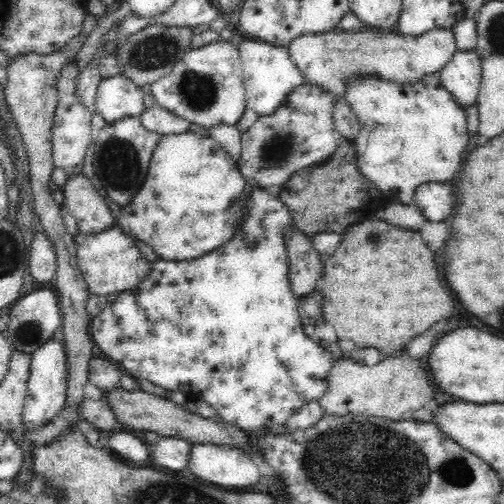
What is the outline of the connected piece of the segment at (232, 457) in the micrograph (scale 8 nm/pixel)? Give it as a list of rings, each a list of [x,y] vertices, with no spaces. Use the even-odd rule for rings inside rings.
[[[194,443],[187,464],[198,478],[218,486],[244,488],[262,478],[248,452],[240,447],[220,447],[214,443]]]

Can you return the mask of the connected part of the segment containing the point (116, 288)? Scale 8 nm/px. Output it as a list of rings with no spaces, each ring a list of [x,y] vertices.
[[[108,228],[96,235],[74,236],[77,248],[77,266],[92,295],[121,293],[136,288],[148,276],[152,262],[148,262],[131,238],[121,234],[119,228]]]

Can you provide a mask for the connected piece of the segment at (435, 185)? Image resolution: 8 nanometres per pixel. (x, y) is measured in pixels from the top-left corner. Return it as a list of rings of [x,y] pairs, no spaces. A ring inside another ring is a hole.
[[[430,181],[416,187],[413,204],[430,222],[440,222],[454,210],[452,186],[446,182]]]

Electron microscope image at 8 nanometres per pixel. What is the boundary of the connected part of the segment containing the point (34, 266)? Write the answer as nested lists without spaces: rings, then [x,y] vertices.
[[[38,228],[29,245],[29,268],[34,281],[48,283],[56,274],[56,252],[46,231]]]

